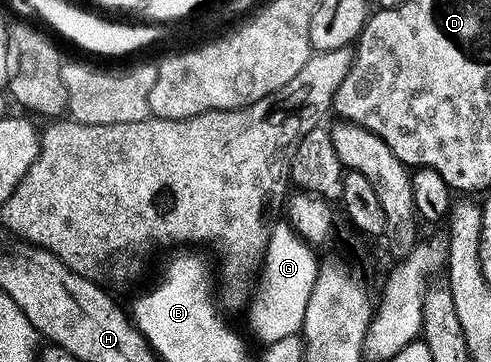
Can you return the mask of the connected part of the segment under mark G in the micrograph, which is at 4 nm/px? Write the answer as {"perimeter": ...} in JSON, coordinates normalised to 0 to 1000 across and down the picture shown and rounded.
{"perimeter":[[[582,608],[554,619],[548,633],[544,685],[534,704],[530,754],[534,762],[525,790],[515,798],[503,856],[505,901],[511,917],[527,934],[536,953],[562,948],[582,928],[605,925],[619,903],[625,831],[631,829],[631,807],[640,796],[640,773],[646,768],[650,721],[635,696],[637,682],[625,671],[609,644]]]}

